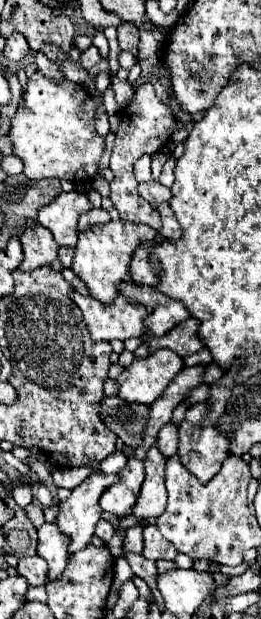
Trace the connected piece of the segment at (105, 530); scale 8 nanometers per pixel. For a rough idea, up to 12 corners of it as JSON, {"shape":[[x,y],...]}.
{"shape":[[99,520],[95,536],[109,542],[115,534],[107,520]]}

